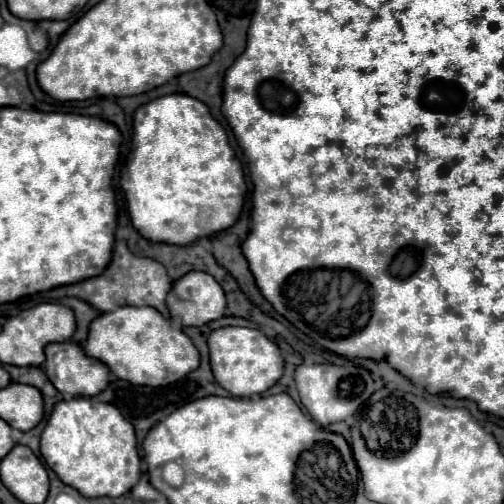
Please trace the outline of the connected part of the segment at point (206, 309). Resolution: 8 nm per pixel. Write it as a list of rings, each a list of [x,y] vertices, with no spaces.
[[[191,271],[173,283],[167,307],[181,327],[199,327],[225,315],[225,295],[209,273]]]

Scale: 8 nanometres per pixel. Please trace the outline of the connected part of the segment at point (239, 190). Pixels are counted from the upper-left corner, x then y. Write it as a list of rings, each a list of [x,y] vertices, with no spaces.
[[[173,93],[157,97],[141,107],[133,115],[133,145],[129,161],[119,179],[133,227],[151,241],[163,241],[173,245],[189,245],[199,237],[213,235],[231,227],[243,207],[245,179],[235,151],[229,147],[225,129],[211,117],[205,103],[185,93]]]

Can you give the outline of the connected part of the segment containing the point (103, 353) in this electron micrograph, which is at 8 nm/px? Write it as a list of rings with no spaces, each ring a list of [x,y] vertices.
[[[123,305],[115,311],[101,313],[89,325],[89,337],[83,351],[105,363],[115,377],[133,385],[171,385],[199,367],[199,351],[191,339],[153,307]]]

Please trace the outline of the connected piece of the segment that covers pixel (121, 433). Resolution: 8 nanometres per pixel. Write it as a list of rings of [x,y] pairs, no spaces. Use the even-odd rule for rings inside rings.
[[[77,397],[71,401],[57,403],[41,433],[41,455],[61,481],[75,487],[83,497],[125,495],[139,481],[141,475],[141,459],[137,453],[137,439],[133,425],[119,413],[117,407],[113,407],[111,403],[101,403],[97,399]]]

